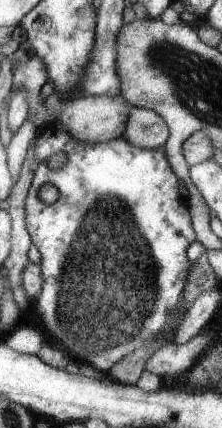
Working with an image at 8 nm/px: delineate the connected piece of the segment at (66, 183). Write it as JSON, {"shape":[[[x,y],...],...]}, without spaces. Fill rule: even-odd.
{"shape":[[[54,121],[41,132],[35,142],[35,155],[39,160],[34,169],[32,183],[25,200],[25,221],[32,244],[41,254],[41,273],[43,283],[41,291],[33,300],[31,312],[38,316],[40,326],[44,330],[47,341],[57,344],[66,351],[73,360],[82,362],[85,366],[92,366],[96,371],[108,374],[112,365],[122,360],[127,354],[136,350],[145,340],[152,337],[164,337],[172,342],[173,332],[178,323],[184,318],[181,312],[182,293],[187,281],[188,271],[192,262],[186,256],[186,250],[196,242],[196,233],[191,223],[189,205],[183,198],[182,188],[178,186],[179,177],[172,171],[165,147],[149,149],[132,144],[126,137],[108,139],[106,142],[89,143],[74,138],[62,123]],[[64,151],[68,155],[68,162],[59,170],[51,170],[46,166],[46,159],[57,152]],[[44,184],[53,184],[59,190],[59,198],[53,204],[46,204],[38,197],[38,191]]]}

